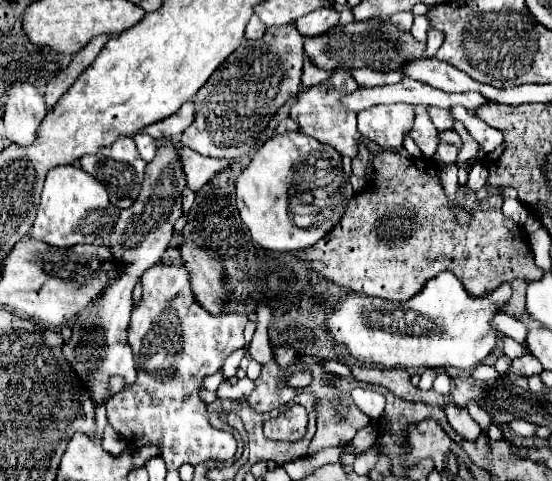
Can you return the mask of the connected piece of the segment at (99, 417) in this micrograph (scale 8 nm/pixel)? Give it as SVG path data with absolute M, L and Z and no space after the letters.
M106 402L98 404L96 406L96 424L98 424L98 430L96 430L96 440L102 440L102 432L104 432L104 426L106 426Z

